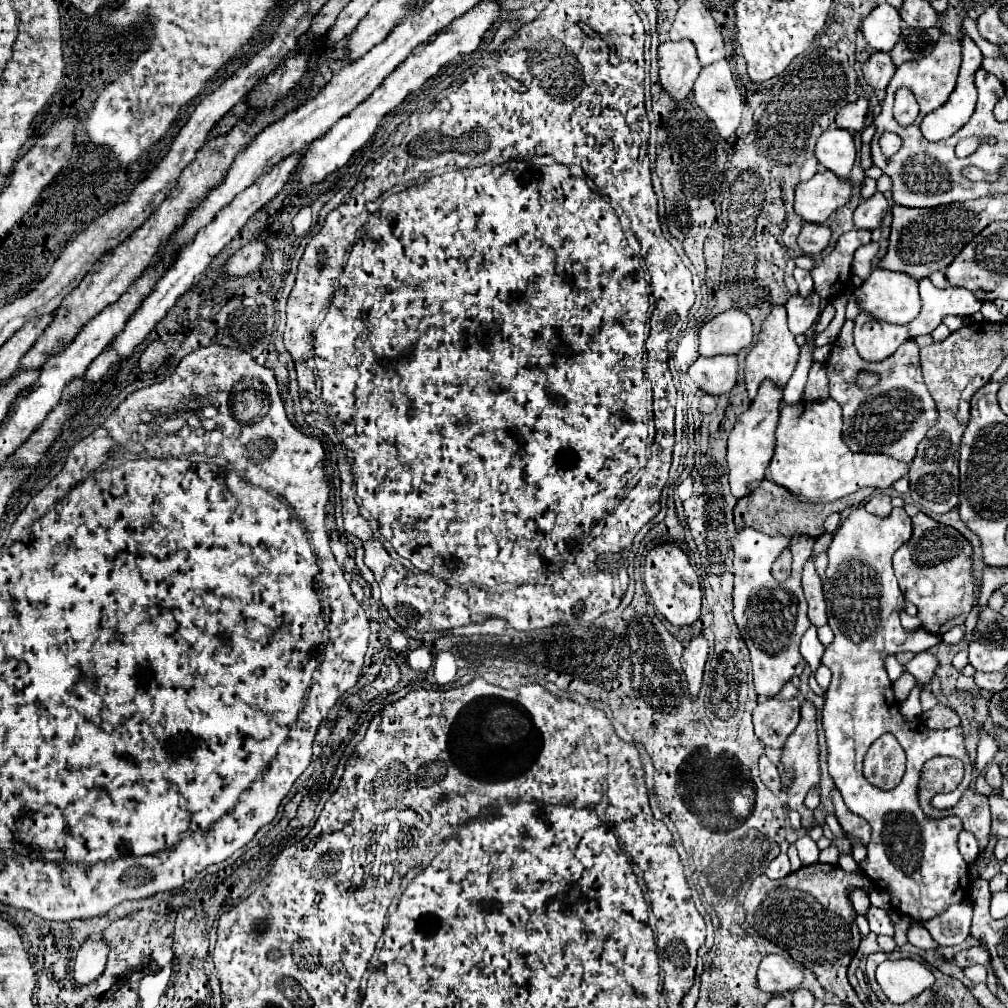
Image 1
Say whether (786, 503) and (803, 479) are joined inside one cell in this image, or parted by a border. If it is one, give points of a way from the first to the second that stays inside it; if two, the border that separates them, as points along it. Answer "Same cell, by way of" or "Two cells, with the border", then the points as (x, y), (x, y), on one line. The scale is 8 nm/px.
Two cells, with the border (768, 477), (778, 486), (789, 490), (790, 494), (794, 494), (802, 502), (828, 503), (849, 496)

